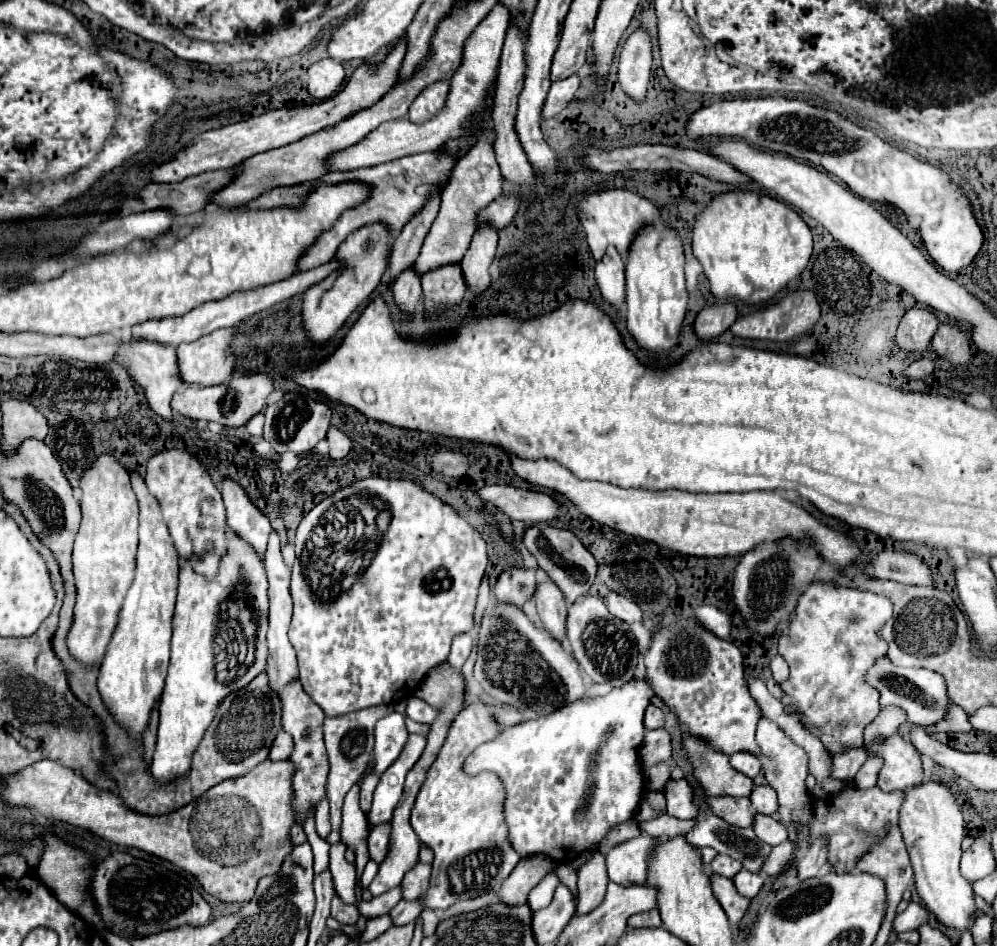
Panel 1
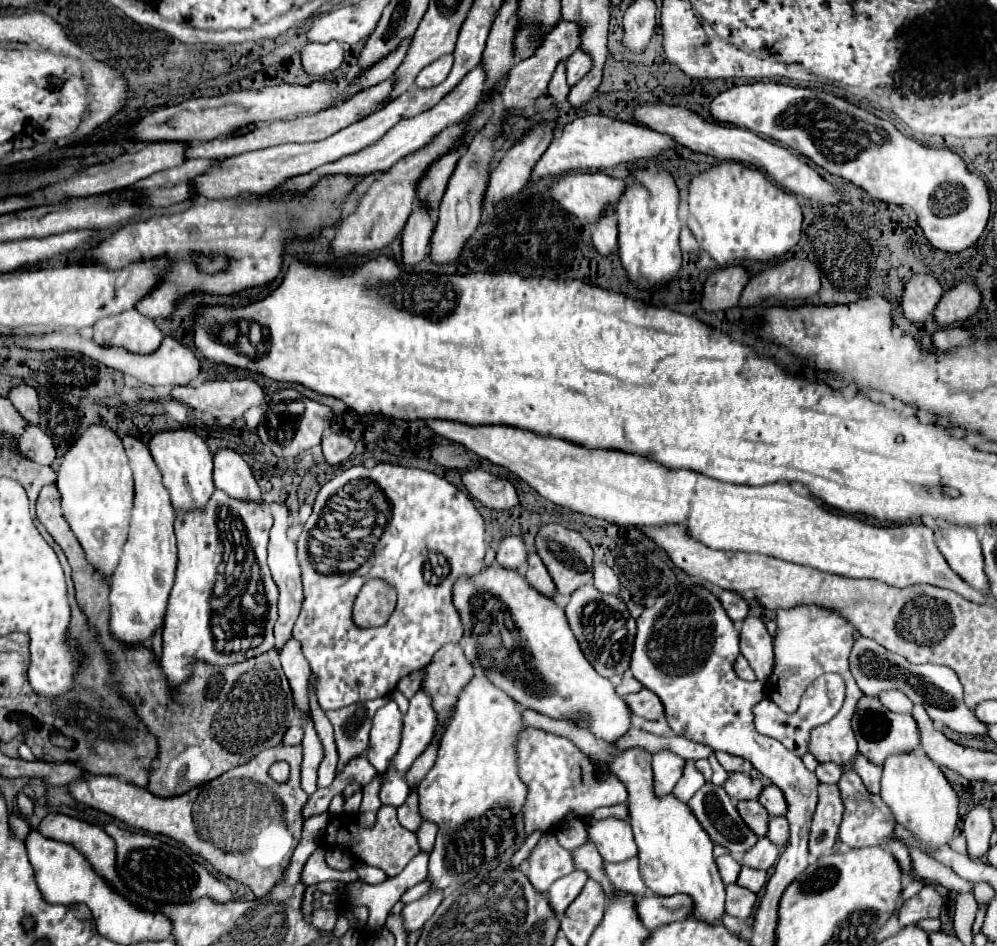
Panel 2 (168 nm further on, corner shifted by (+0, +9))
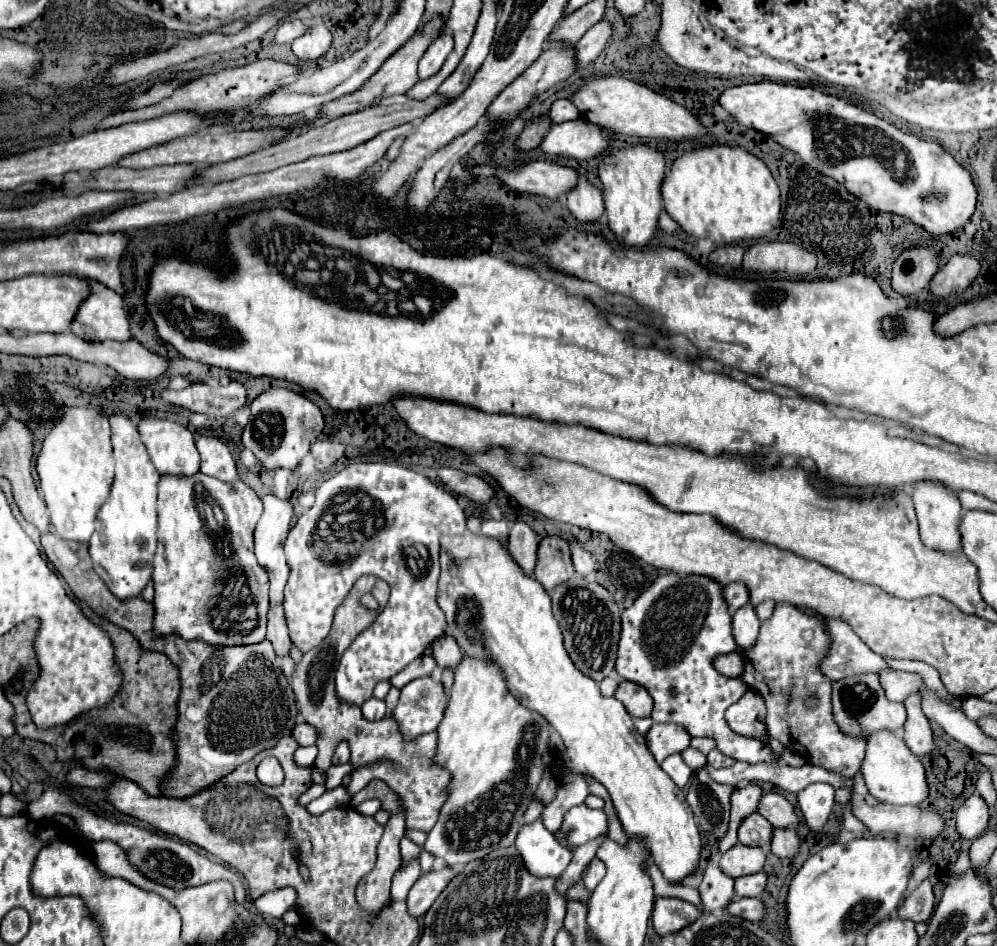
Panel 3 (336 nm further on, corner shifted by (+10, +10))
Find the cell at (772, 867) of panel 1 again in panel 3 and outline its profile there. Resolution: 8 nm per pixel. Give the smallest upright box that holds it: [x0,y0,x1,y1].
[720,842,766,878]

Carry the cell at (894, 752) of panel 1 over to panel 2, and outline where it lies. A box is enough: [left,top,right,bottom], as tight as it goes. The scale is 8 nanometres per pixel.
[852,695,920,765]

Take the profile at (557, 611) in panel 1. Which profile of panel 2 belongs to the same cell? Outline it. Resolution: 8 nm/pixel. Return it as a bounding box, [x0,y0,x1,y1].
[526,553,554,595]

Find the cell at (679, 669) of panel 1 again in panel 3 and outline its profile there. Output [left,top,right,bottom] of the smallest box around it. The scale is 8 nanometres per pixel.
[616,574,776,764]

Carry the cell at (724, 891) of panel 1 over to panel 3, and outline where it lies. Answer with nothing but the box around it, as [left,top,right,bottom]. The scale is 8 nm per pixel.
[726,898,764,920]

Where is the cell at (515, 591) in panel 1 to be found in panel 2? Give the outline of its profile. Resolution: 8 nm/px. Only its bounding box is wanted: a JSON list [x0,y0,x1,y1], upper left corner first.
[496,535,528,569]

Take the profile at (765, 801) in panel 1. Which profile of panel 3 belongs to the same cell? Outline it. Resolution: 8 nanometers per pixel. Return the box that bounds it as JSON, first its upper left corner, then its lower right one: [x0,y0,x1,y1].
[758,792,798,828]

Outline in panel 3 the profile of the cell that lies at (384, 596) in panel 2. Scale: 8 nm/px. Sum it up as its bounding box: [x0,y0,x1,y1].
[292,574,450,832]

